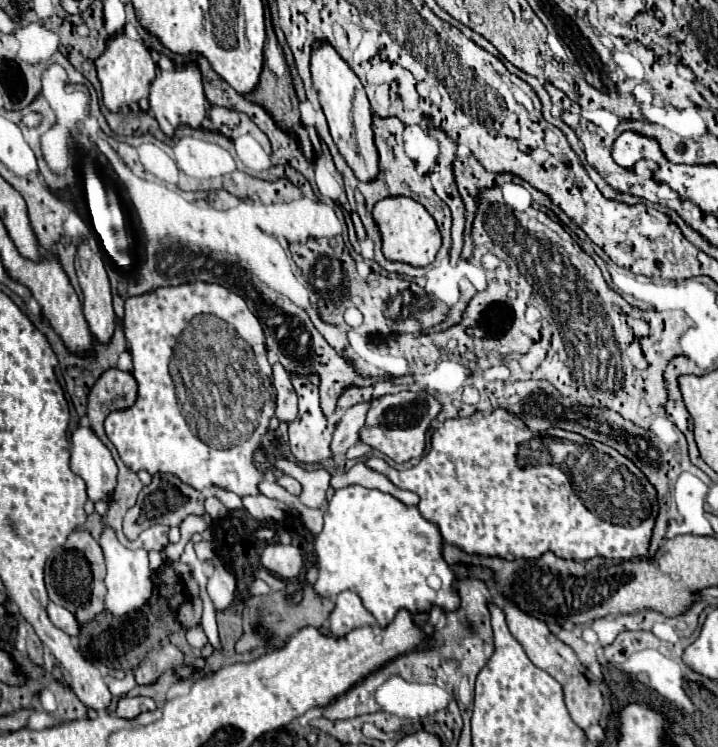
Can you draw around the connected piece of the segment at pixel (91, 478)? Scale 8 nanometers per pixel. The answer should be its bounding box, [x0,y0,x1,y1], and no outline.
[72,427,116,501]

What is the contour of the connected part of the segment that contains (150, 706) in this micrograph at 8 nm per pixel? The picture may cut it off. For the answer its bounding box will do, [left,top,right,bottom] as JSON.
[116,697,156,719]

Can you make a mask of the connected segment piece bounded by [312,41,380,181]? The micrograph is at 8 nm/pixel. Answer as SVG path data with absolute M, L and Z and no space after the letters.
M318 41L312 53L312 81L318 91L320 105L328 119L330 135L360 181L374 181L380 173L378 169L378 149L374 145L374 131L372 131L372 109L366 97L366 91L356 77L356 73L348 67L348 63L330 47L326 41Z

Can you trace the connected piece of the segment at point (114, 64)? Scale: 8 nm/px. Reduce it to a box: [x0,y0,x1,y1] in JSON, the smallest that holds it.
[96,33,156,113]

